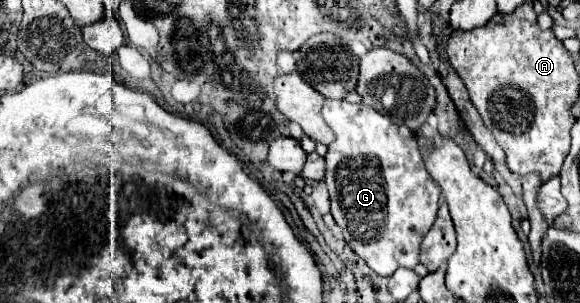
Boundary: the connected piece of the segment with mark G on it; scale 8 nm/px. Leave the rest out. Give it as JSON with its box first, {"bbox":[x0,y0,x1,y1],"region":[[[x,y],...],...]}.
{"bbox":[323,100,441,276],"region":[[[325,100],[323,118],[337,136],[325,156],[325,184],[331,196],[331,214],[341,226],[345,242],[379,276],[391,276],[397,268],[415,268],[419,264],[421,240],[437,218],[441,196],[441,188],[437,188],[437,182],[429,176],[423,164],[415,134],[405,126],[393,124],[375,108],[365,104],[349,104],[345,100]]]}

